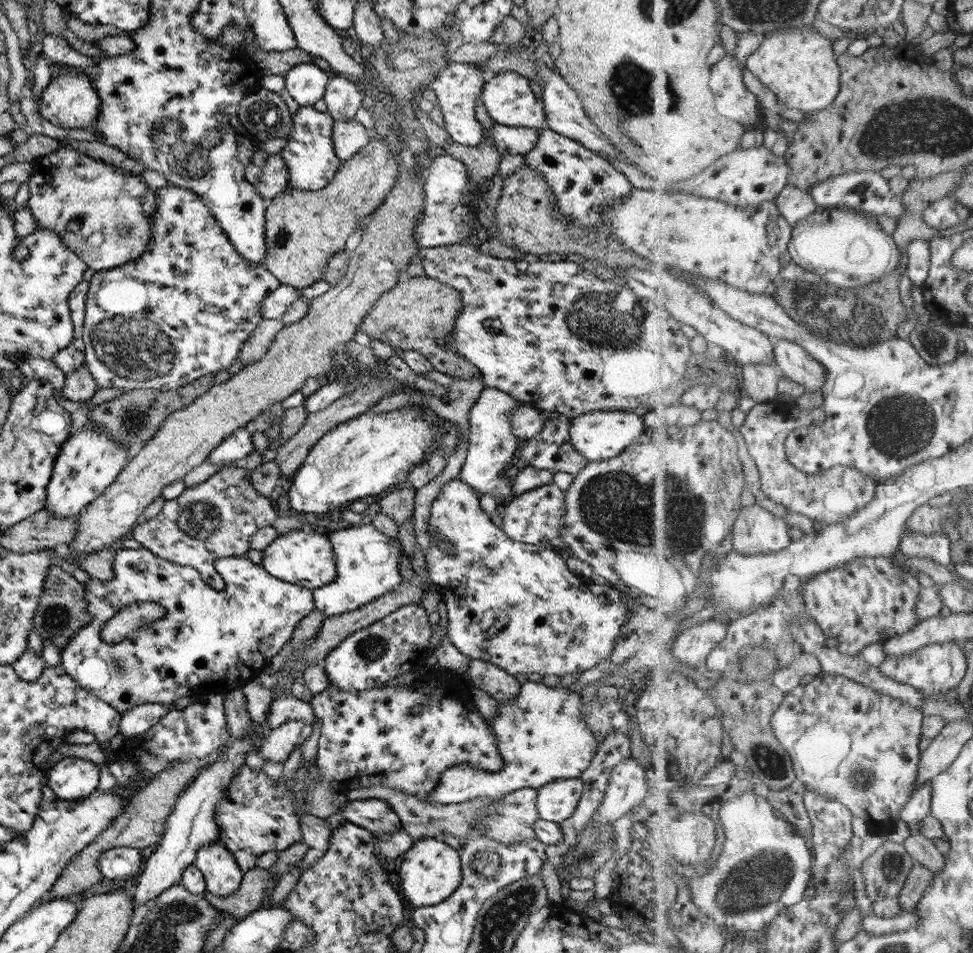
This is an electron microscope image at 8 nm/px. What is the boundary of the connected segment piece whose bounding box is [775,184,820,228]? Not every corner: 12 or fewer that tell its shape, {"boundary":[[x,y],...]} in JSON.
{"boundary":[[788,184],[775,201],[793,228],[820,209],[809,191]]}

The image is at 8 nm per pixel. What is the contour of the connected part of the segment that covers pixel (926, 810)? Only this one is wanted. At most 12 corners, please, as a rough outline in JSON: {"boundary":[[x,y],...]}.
{"boundary":[[930,781],[914,791],[900,812],[910,834],[922,834],[920,822],[932,814]]}

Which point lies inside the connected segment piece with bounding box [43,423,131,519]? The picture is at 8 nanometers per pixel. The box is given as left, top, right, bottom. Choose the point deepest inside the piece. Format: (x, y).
(88, 461)

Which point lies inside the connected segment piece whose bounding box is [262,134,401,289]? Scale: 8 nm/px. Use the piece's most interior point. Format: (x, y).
(302, 229)

